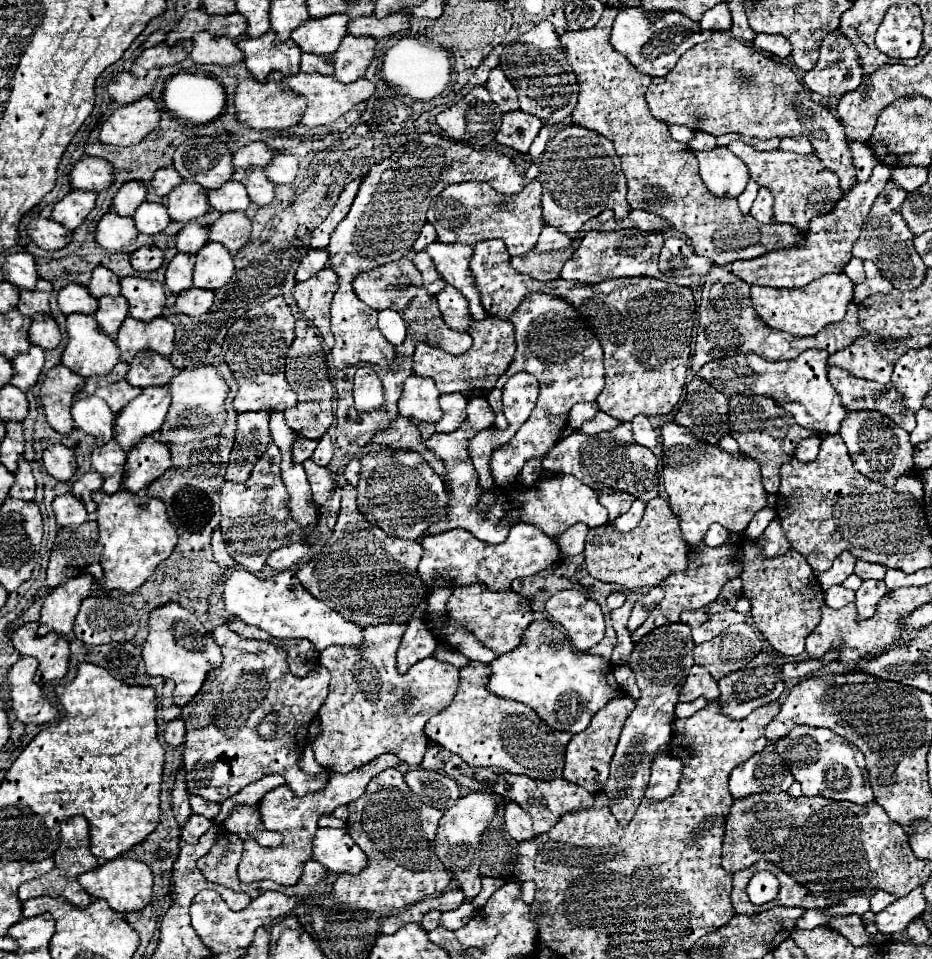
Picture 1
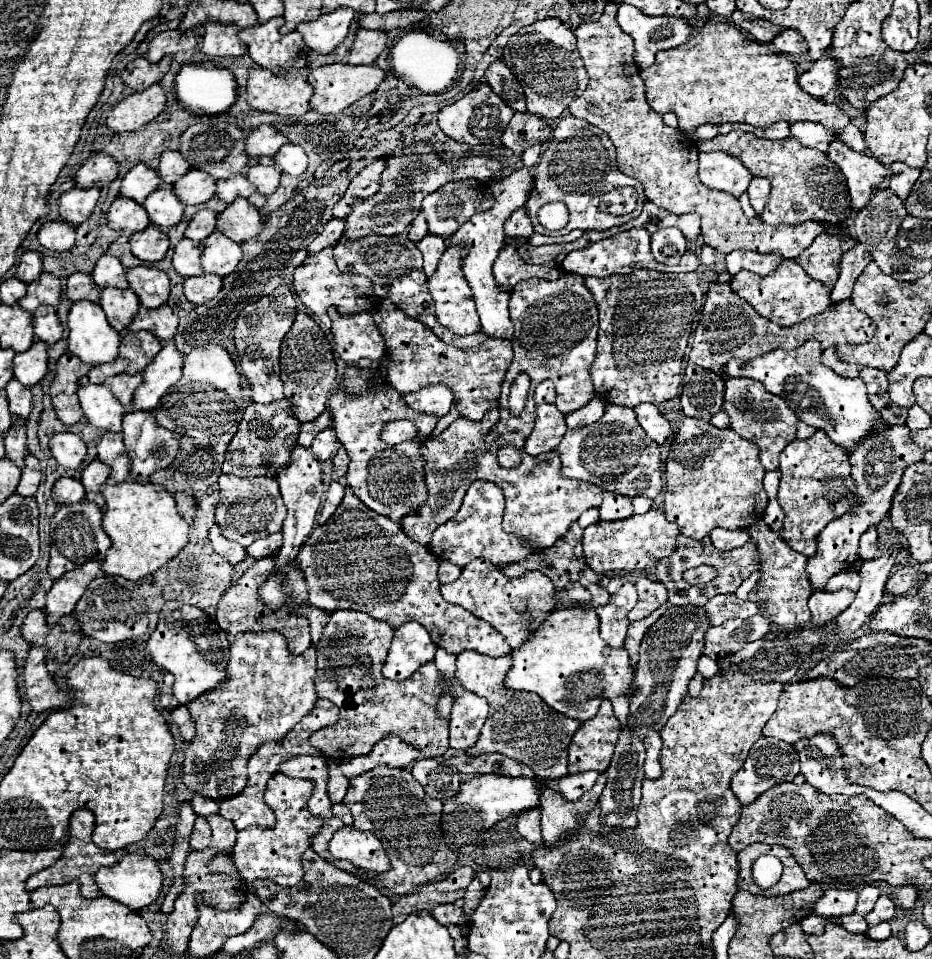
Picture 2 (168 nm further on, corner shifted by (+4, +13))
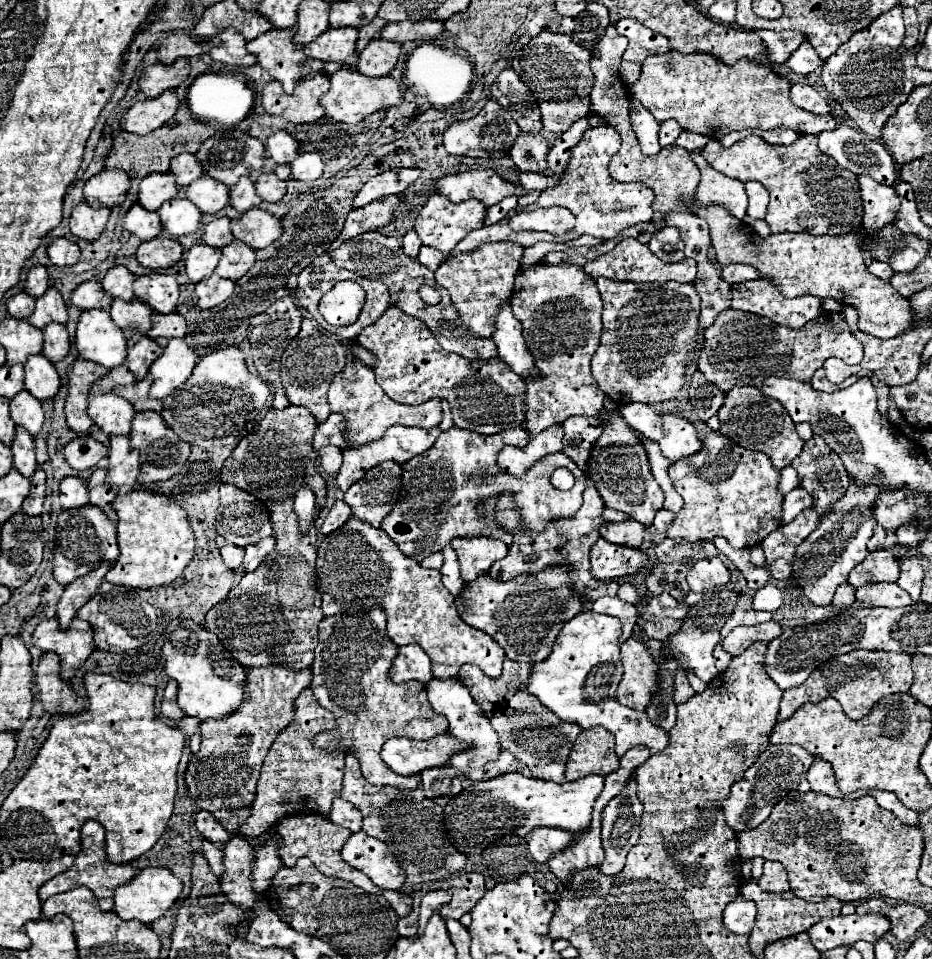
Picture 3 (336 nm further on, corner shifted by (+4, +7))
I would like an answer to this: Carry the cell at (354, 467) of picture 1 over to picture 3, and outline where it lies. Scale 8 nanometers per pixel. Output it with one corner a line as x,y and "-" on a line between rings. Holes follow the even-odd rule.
392,425
388,427
388,431
384,433
384,437
380,437
378,441
372,441
364,447
358,447
358,449
344,449
342,455
344,455
344,463
336,475
336,485
342,489
342,491
348,491
348,487
352,483
356,483
358,479
364,477
364,473
374,467
374,465
380,465
382,461
386,459
394,459
394,461
400,461
400,463
406,463
408,459
428,451
434,441
438,439
440,435
440,427
434,427
434,429
418,429
418,427
406,427
406,425

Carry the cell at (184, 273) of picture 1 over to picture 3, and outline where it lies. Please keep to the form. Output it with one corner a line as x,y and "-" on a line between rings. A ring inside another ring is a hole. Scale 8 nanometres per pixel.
194,245
184,259
186,265
186,275
192,283
198,283
200,279
206,279
212,275
220,261
220,249
208,247
208,245

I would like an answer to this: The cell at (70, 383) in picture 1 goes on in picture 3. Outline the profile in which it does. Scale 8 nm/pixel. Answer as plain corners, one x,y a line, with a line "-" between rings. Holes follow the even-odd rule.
76,359
68,371
68,395
64,399
64,413
68,427
76,433
86,433
92,427
92,419
86,413
88,405
88,389
100,379
108,369
96,365
94,361

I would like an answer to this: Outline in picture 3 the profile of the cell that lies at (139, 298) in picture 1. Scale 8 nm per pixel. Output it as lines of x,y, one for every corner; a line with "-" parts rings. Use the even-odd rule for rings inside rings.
152,273
152,275
140,275
134,281
134,295
148,303
158,313
172,313
178,303
178,283
174,275
164,273

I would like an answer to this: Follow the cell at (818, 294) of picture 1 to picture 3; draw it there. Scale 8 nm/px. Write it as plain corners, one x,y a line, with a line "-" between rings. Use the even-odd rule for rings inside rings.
756,279
756,281
744,281
744,283
734,283
732,285
732,307
748,313
762,315
778,325
784,325
788,329
800,329
804,323
820,317
822,313
822,301
816,299
816,295
802,295
788,299
782,295
780,287
772,283
770,279

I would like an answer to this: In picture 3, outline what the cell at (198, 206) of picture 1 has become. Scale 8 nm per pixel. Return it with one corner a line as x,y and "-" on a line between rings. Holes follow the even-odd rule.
202,175
186,187
186,199
192,201
202,213
212,215
228,205
228,187
208,175

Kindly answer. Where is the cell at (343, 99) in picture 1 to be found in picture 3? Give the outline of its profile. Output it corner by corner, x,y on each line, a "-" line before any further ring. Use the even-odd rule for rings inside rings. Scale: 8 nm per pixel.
338,69
336,73
328,75
330,79
330,91
320,97
320,105
326,109
326,115
334,121
342,121
348,125
360,123
366,115
378,111
378,109
388,109
394,105
402,103
402,91
398,83
392,77
364,77
358,71
352,69

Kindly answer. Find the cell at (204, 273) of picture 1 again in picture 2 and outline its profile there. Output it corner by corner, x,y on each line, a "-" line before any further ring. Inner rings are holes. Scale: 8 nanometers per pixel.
220,231
212,233
204,241
204,253
202,253
202,269
204,273
216,273
220,277
226,277
236,269
236,265
242,259
240,243
224,237

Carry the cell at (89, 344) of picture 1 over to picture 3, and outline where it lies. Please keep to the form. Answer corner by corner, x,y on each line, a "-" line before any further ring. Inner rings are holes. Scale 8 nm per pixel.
86,309
80,315
78,327
76,327
76,349
82,359
94,361
104,365
106,369
120,367
126,361
126,337
110,319
110,313
104,309

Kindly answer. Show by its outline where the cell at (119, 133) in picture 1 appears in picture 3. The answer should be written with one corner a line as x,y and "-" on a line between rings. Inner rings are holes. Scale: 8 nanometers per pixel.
166,91
154,99
136,101
120,119
120,125
124,131
136,133
136,135
148,135
150,131
164,125
168,119
174,117
178,109
178,95
174,91

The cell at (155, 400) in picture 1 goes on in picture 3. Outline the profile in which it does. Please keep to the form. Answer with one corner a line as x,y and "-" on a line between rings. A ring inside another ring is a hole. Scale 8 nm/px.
172,339
164,353
150,367
150,373
154,377
150,395
154,399
168,397
178,385
182,385
192,375
196,361
198,355
184,339

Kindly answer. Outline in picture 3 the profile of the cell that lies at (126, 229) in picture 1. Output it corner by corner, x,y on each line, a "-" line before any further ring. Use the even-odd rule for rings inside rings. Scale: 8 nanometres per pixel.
134,203
122,217
122,227
130,233
136,235
140,241
150,241
152,237
158,237
162,233
160,217
152,211
146,211
138,203

